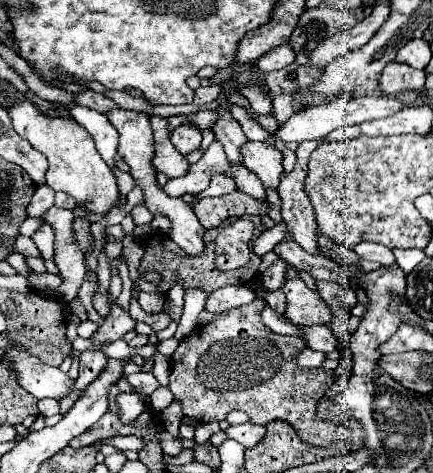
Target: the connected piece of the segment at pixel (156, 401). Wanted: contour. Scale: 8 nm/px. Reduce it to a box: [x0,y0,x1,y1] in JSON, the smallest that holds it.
[149,386,173,412]

